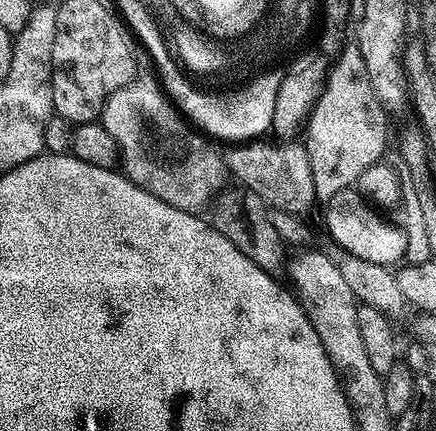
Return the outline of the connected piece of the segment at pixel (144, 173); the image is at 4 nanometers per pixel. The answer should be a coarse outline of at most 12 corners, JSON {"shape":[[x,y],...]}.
{"shape":[[128,83],[100,117],[126,179],[197,213],[223,157],[163,89]]}

